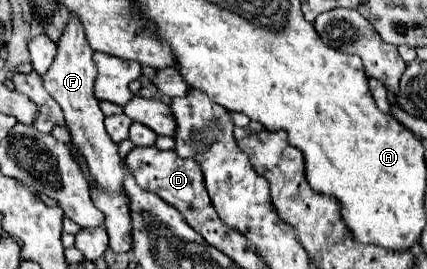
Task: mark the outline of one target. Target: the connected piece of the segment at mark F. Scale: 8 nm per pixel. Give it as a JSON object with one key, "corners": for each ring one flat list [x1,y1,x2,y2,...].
{"corners":[[71,18,57,44,55,62,41,76,41,82,43,82,43,88,61,106,61,110,65,114,65,124,71,132,71,146,85,160,89,174,93,176,93,184,89,186,91,198,93,198,93,204,105,216,109,248,115,252,129,252,131,242,133,242,131,240,131,208,129,208,129,198,123,190,123,178,125,178,127,170,125,170,123,158,117,152,117,144,105,132,105,126,103,126,105,116,99,108,99,100,93,94,95,76,97,76,97,68,93,66,93,50,89,50,89,44,85,42,81,22,73,22,73,18]]}

